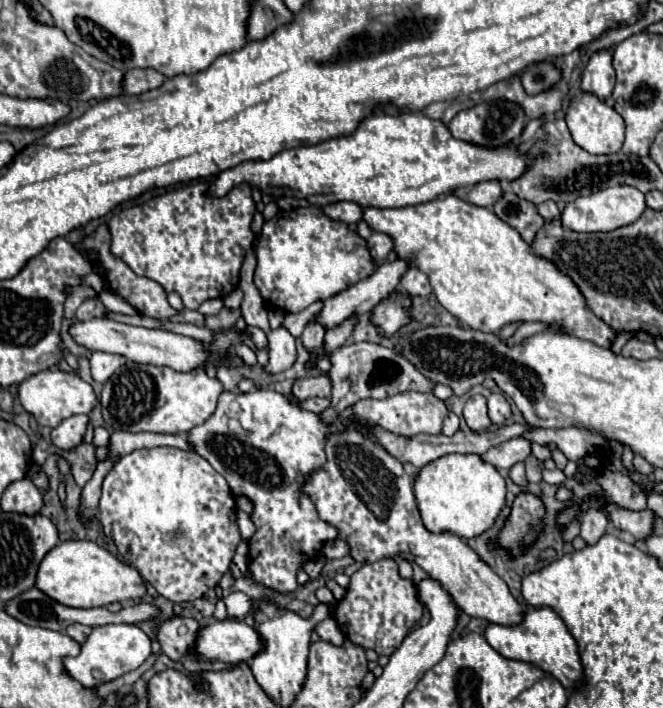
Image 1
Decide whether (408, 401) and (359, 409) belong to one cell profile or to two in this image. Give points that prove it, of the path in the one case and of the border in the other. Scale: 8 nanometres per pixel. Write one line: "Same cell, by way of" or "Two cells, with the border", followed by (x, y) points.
Same cell, by way of (397, 401), (386, 408)

